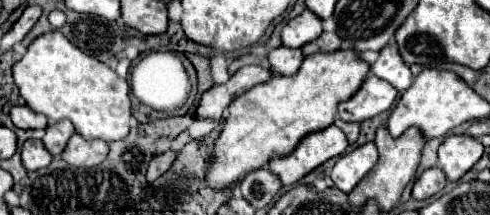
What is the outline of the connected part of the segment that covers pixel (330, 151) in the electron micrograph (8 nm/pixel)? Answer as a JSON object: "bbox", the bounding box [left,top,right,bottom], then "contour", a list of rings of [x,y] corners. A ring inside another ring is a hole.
{"bbox":[268,124,348,186],"contour":[[[332,124],[320,132],[306,136],[290,156],[272,160],[268,170],[280,178],[282,186],[294,186],[326,160],[344,154],[346,146],[348,140],[344,132]]]}

